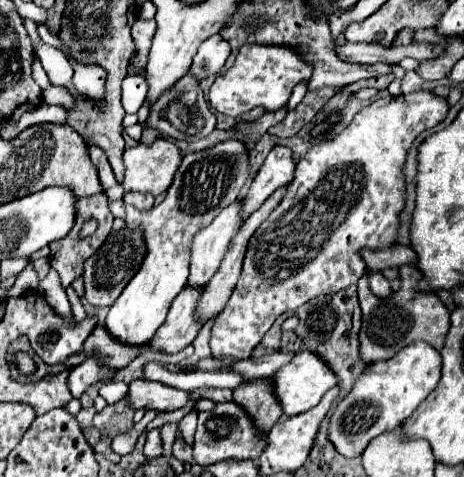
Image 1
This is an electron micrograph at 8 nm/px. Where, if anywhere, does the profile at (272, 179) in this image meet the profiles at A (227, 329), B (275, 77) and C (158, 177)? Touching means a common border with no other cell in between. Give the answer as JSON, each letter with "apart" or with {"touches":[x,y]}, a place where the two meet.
{"A":{"touches":[292,174]},"B":"apart","C":"apart"}

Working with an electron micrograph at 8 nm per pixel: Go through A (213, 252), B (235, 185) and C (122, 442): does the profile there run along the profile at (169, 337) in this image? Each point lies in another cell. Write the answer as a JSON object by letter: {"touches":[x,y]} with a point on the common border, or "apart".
{"A":{"touches":[193,287]},"B":{"touches":[166,316]},"C":"apart"}

